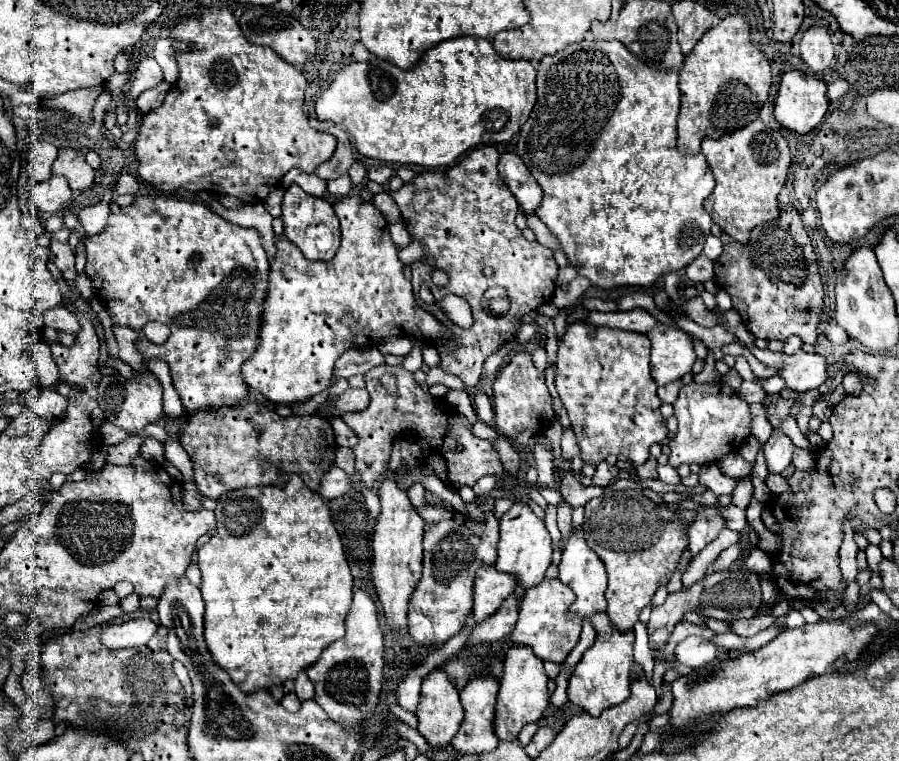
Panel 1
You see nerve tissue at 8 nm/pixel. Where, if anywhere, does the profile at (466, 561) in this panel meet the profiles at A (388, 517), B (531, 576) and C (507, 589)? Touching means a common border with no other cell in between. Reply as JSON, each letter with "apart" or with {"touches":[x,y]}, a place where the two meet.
{"A":{"touches":[421,564]},"B":{"touches":[498,541]},"C":{"touches":[473,583]}}

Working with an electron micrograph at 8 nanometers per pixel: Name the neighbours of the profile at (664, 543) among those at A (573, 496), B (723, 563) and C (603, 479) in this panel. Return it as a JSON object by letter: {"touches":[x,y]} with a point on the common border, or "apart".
{"A":{"touches":[594,496]},"B":"apart","C":{"touches":[610,484]}}

